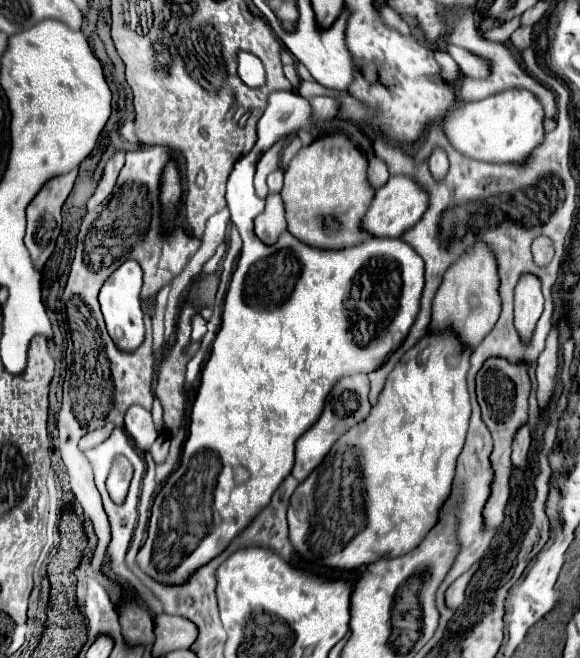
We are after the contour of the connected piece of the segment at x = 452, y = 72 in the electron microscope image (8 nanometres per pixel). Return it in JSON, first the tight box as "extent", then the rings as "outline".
{"extent":[434,51,458,83],"outline":[[[436,51],[434,55],[436,55],[436,61],[442,65],[444,79],[448,79],[452,83],[458,77],[458,65],[454,63],[454,59],[446,51]]]}

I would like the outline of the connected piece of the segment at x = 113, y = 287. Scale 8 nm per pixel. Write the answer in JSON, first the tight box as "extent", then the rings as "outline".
{"extent":[100,261,144,351],"outline":[[[136,261],[122,263],[102,285],[100,289],[100,307],[104,315],[104,323],[108,335],[112,337],[114,345],[122,351],[134,351],[144,341],[144,313],[140,307],[140,287],[142,287],[142,269]]]}

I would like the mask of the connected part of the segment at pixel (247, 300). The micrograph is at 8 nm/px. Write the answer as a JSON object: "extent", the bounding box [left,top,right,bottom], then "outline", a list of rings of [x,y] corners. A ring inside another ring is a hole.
{"extent":[136,91,424,583],"outline":[[[294,91],[270,93],[268,105],[256,125],[256,143],[248,155],[242,155],[240,161],[236,161],[228,177],[226,203],[232,215],[232,223],[240,231],[244,247],[226,293],[222,327],[216,335],[212,355],[202,369],[180,465],[154,497],[148,539],[136,557],[138,567],[158,583],[184,583],[184,579],[188,579],[188,575],[192,575],[196,567],[210,563],[214,557],[218,557],[230,545],[230,541],[254,521],[254,517],[270,503],[280,483],[290,475],[294,467],[294,443],[318,421],[332,387],[346,375],[372,373],[376,371],[376,367],[382,367],[392,355],[392,351],[396,351],[406,339],[420,311],[420,297],[424,289],[424,261],[402,239],[368,239],[356,247],[328,251],[308,247],[296,237],[292,237],[288,231],[282,233],[274,245],[264,245],[254,235],[252,221],[257,212],[259,214],[265,208],[265,199],[258,199],[254,193],[254,165],[258,163],[262,153],[270,149],[276,141],[296,133],[296,129],[308,131],[312,129],[312,125],[312,109],[304,97]],[[372,257],[392,257],[394,261],[398,261],[402,277],[400,309],[388,331],[378,335],[366,347],[358,347],[352,339],[352,333],[348,331],[350,321],[346,317],[344,301],[350,297],[354,275]],[[234,467],[248,469],[250,477],[244,483],[236,483]]]}

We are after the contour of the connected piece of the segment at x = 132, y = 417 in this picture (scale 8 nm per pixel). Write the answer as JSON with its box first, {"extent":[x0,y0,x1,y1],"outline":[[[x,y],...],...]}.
{"extent":[126,405,158,451],"outline":[[[132,405],[126,413],[126,431],[128,435],[134,439],[136,447],[140,451],[150,451],[150,445],[156,441],[158,433],[154,429],[154,423],[152,423],[152,415],[148,409],[140,407],[140,405]]]}

